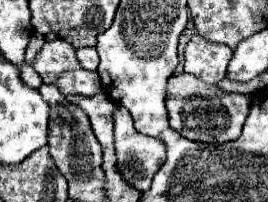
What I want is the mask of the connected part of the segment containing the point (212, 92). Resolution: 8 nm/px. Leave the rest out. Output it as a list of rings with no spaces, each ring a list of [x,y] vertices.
[[[186,72],[174,74],[168,80],[168,98],[166,98],[166,106],[168,106],[168,114],[170,114],[168,122],[176,132],[186,136],[188,140],[216,142],[216,144],[236,140],[240,136],[242,124],[250,112],[250,104],[252,104],[252,100],[248,96],[236,94],[236,92],[224,92],[218,86],[206,84]]]

